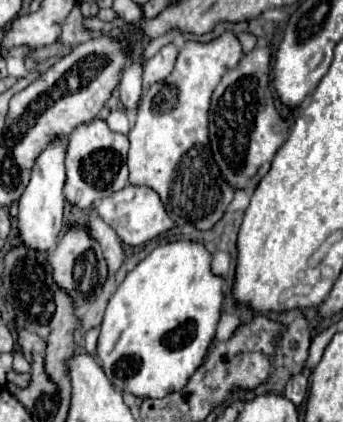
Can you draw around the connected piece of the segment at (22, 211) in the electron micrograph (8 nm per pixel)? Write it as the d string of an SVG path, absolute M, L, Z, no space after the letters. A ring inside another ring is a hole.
M53 140L45 152L37 158L33 172L31 172L31 182L25 188L21 200L19 200L19 216L17 216L17 228L19 228L19 238L25 248L35 250L35 252L49 252L55 248L57 236L63 228L63 182L65 182L65 148L67 144L61 140Z

